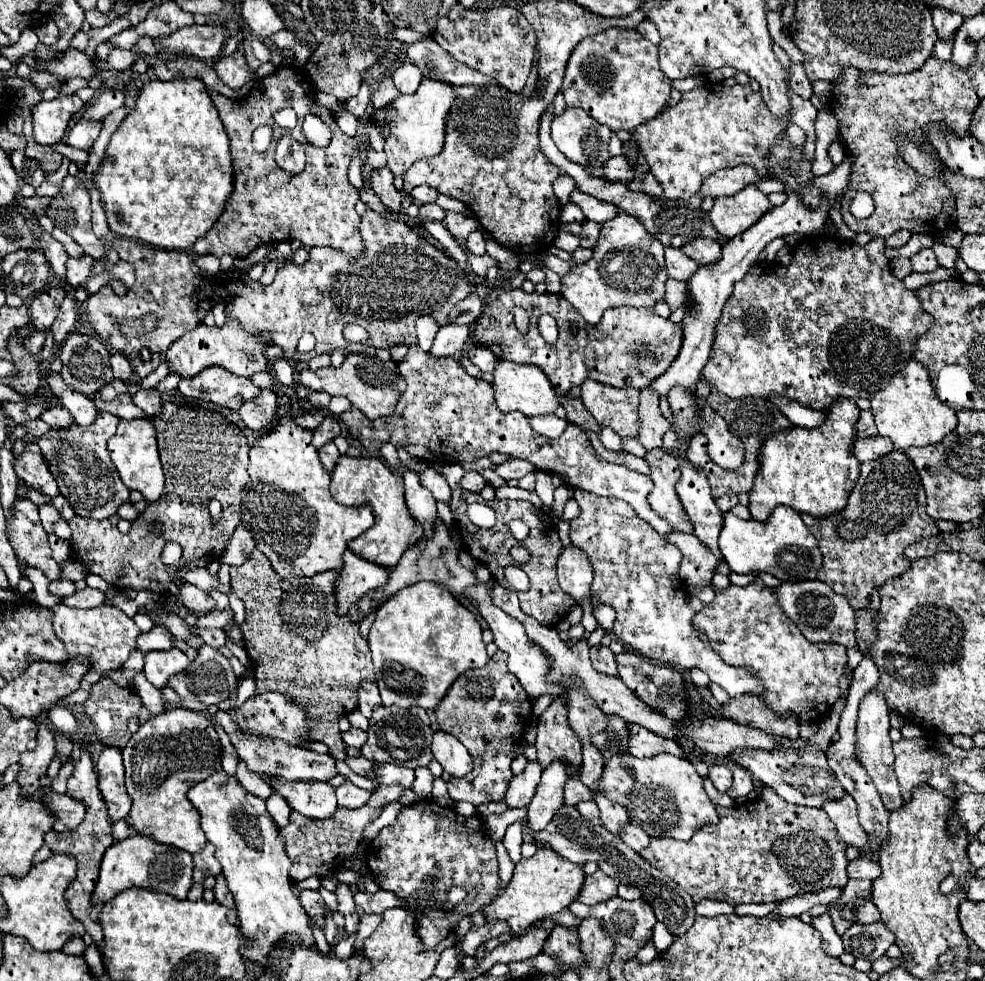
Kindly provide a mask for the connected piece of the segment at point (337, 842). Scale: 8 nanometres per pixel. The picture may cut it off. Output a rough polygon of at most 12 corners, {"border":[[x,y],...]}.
{"border":[[399,786],[331,818],[291,812],[281,828],[291,878],[325,878],[351,858],[365,824]]}

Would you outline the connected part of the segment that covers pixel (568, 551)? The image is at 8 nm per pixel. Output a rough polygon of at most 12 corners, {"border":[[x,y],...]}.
{"border":[[569,544],[557,558],[559,586],[575,602],[589,598],[593,568]]}

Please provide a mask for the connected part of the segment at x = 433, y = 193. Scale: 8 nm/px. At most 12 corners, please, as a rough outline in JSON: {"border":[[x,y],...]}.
{"border":[[417,186],[411,192],[417,202],[435,202],[439,192],[433,186]]}

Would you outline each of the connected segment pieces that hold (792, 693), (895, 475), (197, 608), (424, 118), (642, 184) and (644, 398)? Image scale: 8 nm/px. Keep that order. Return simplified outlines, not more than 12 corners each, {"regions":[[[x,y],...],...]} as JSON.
{"regions":[[[763,580],[695,614],[777,716],[817,724],[839,698],[841,644],[807,642]],[[901,450],[861,464],[843,510],[801,514],[817,580],[855,610],[939,534]],[[183,584],[183,604],[193,612],[215,610],[215,600],[197,586]],[[425,78],[389,104],[387,164],[403,176],[443,150],[453,86]],[[651,172],[633,179],[631,191],[663,196],[663,188]],[[641,390],[639,442],[663,448],[663,434],[671,430],[659,410],[657,394]]]}

